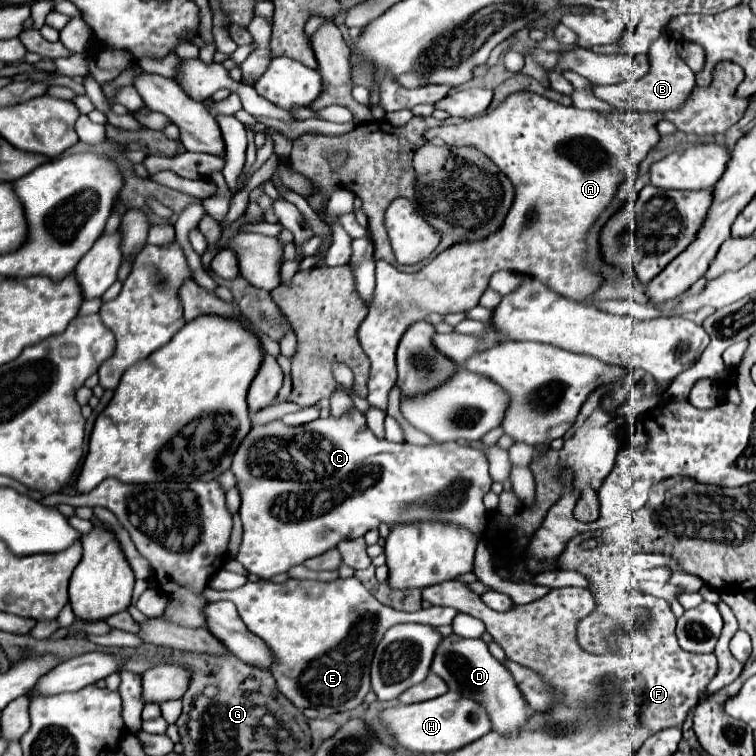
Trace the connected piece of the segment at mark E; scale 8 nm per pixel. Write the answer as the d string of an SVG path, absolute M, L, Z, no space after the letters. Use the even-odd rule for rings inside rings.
M355 577L329 583L299 579L289 579L285 583L247 581L235 591L207 587L205 599L207 602L229 599L235 603L247 629L273 649L275 665L271 673L275 675L279 691L291 699L295 707L313 707L321 717L351 711L363 703L371 689L369 669L375 647L389 627L397 623L451 625L457 615L453 607L429 607L415 613L395 611L381 605Z

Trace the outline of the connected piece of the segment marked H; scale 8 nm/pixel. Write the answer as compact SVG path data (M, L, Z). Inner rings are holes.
M447 691L445 695L439 695L429 701L383 709L379 721L391 731L393 739L401 747L405 747L411 753L425 753L425 755L439 751L441 753L457 751L491 731L491 723L485 709L473 699L461 697L459 693L453 691Z

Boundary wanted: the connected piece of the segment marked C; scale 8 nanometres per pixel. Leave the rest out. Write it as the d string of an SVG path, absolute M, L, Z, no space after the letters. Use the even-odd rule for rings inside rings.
M355 407L349 409L345 415L341 417L327 417L327 419L315 419L311 423L305 425L297 425L297 427L287 427L281 421L271 421L267 425L259 425L253 427L249 431L249 435L245 435L245 439L241 441L241 447L237 449L237 455L233 455L233 465L231 471L235 473L237 479L237 489L241 493L241 509L239 509L239 517L243 521L243 541L239 547L239 555L237 561L245 567L247 573L253 573L261 579L271 579L279 573L289 571L295 565L301 565L305 559L317 557L333 547L337 547L337 543L345 541L345 539L357 539L363 537L367 531L371 529L379 529L381 521L387 523L389 527L405 525L405 523L415 523L415 521L441 521L441 523L453 523L457 527L465 527L469 533L473 533L475 537L483 537L485 529L487 529L487 509L483 505L483 495L491 489L491 475L489 475L489 461L485 457L485 453L481 449L475 449L471 445L459 445L455 441L449 443L433 443L433 445L411 445L411 443L391 443L387 439L381 441L373 441L377 439L373 435L373 431L367 427L365 415L361 411L357 411Z

